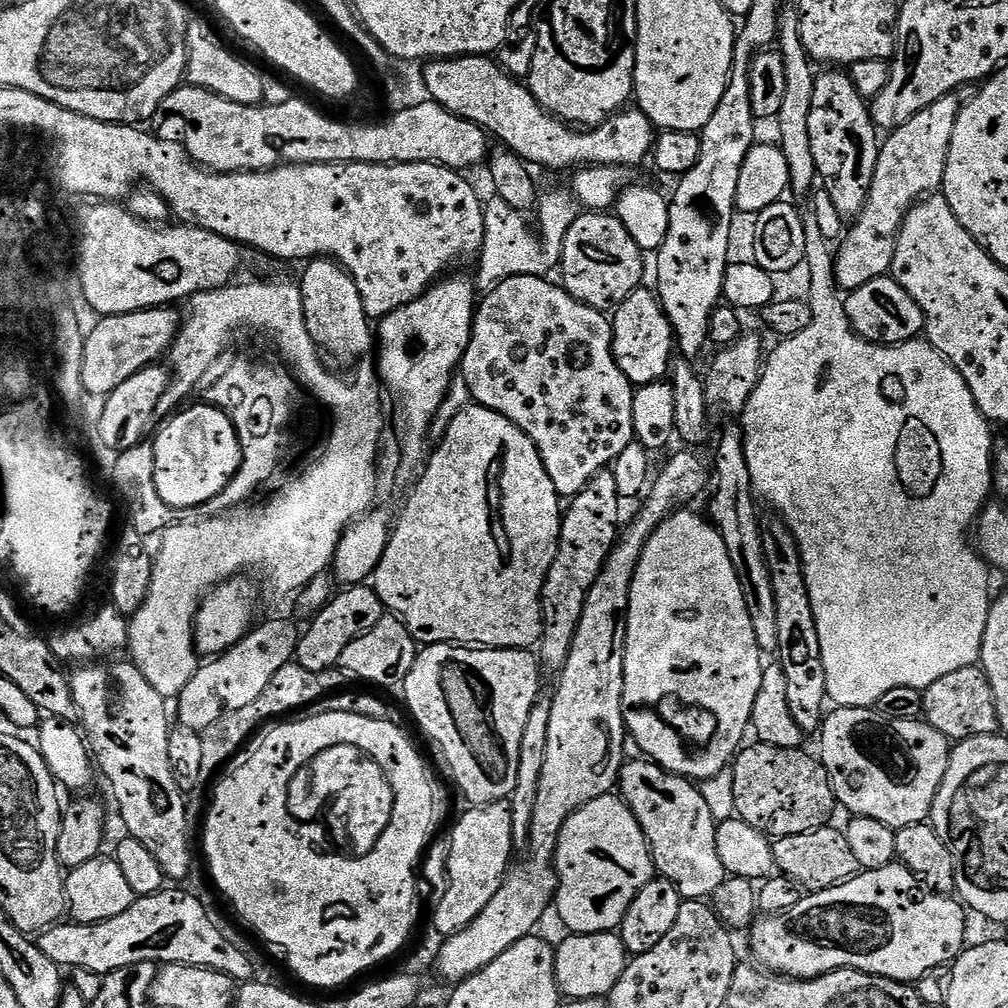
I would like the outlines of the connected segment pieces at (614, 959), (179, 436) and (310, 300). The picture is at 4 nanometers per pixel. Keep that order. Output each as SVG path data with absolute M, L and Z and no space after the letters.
M578 932L565 937L561 944L555 945L556 984L560 988L561 997L568 1000L598 1000L611 997L614 986L618 986L618 978L622 978L630 959L622 938L616 932L595 932L594 934Z
M206 404L175 413L152 444L152 487L174 510L202 507L224 491L242 465L239 431L230 415L214 404Z
M331 258L313 259L305 268L308 269L299 286L306 330L310 330L313 342L336 360L356 360L371 348L373 351L374 328L362 306L362 294L350 273Z

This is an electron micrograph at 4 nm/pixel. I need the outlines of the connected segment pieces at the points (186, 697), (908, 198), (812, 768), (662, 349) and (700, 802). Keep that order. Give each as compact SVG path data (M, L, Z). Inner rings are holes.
M268 620L265 624L257 623L252 631L247 632L241 640L219 656L213 656L201 663L194 678L186 682L174 704L174 712L180 715L179 723L186 728L203 730L210 722L218 722L224 712L250 706L262 695L262 690L282 670L282 666L293 663L296 647L302 635L301 629L287 620Z
M968 86L951 92L914 114L910 122L887 133L888 140L886 136L880 145L878 166L874 166L874 182L870 182L866 206L839 241L840 249L834 252L836 283L841 289L851 290L891 273L902 222L912 207L943 185L950 138L954 138L954 122L958 122L958 114L973 95L973 89Z
M750 744L741 747L730 765L735 815L769 838L806 834L825 827L832 811L837 811L838 801L828 771L819 759L800 748Z
M641 286L615 309L612 322L612 353L617 366L634 386L664 380L670 372L674 354L674 333L668 316L655 291ZM672 356L672 357L671 357ZM669 359L669 360L668 360Z
M647 758L639 759L629 759L621 768L619 795L642 826L657 873L674 882L684 900L707 901L726 878L722 858L718 858L717 817L712 817L707 798L688 777L667 772Z

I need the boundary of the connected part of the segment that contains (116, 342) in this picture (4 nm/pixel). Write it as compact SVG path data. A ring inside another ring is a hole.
M172 306L143 308L141 312L118 314L97 319L96 325L84 338L81 381L89 397L103 398L110 395L130 374L155 364L169 351L180 332L182 316Z

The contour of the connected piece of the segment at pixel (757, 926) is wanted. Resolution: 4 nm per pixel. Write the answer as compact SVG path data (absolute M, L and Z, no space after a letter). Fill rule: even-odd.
M897 862L882 870L861 871L830 890L801 895L798 906L777 916L761 915L750 929L752 952L759 967L794 980L813 980L831 972L853 968L871 976L884 976L887 980L915 982L930 970L943 968L955 961L964 951L964 935L968 932L964 912L965 905L959 899L925 888L909 868Z

